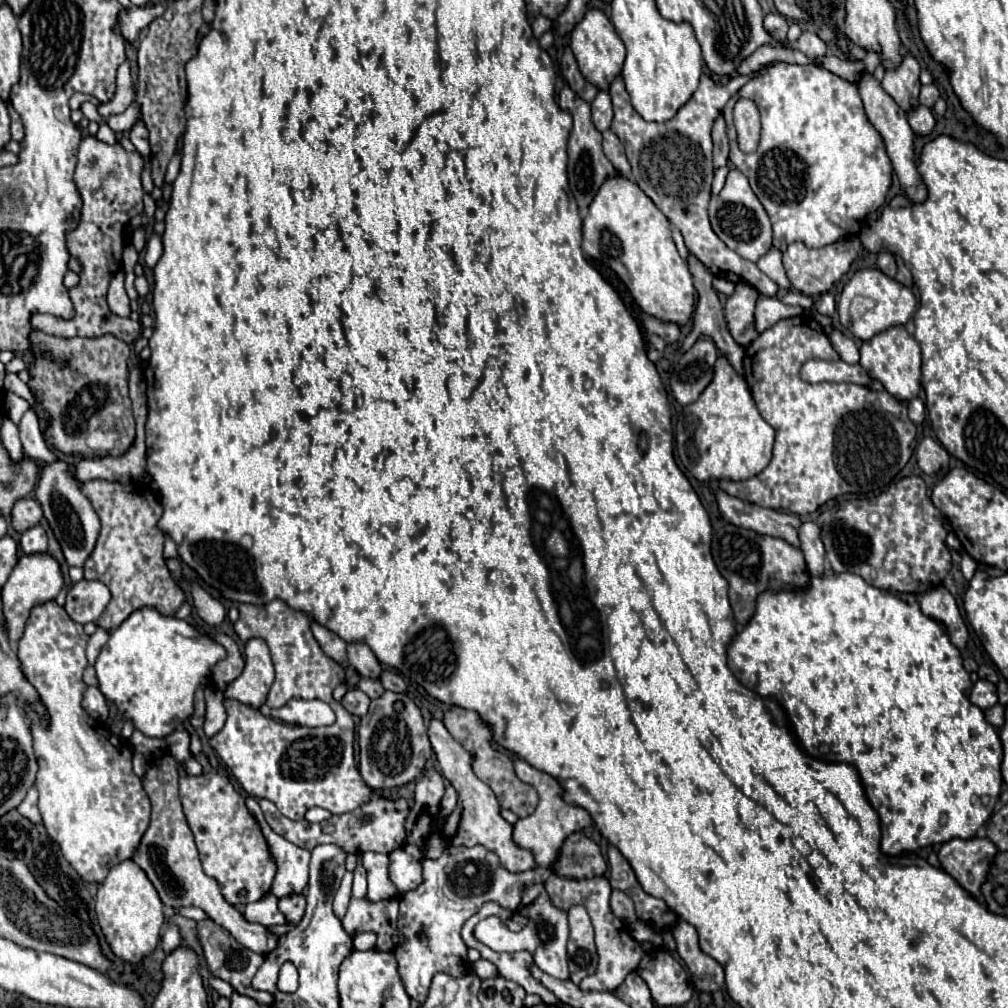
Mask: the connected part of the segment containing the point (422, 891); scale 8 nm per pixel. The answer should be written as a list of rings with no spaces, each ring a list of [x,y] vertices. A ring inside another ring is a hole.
[[[447,847],[439,859],[423,861],[423,883],[399,897],[399,945],[395,947],[395,959],[399,967],[399,977],[407,995],[419,1003],[425,1001],[431,979],[435,973],[447,973],[451,977],[463,977],[469,973],[467,951],[461,939],[463,923],[479,911],[479,907],[489,901],[489,895],[503,895],[503,907],[515,911],[521,903],[525,887],[533,883],[543,883],[551,875],[549,869],[535,867],[527,873],[509,873],[499,865],[495,853],[475,847]],[[421,929],[425,939],[419,939]]]

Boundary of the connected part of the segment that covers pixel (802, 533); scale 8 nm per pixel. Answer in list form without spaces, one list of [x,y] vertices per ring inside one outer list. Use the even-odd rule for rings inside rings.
[[[805,521],[799,527],[799,539],[809,573],[819,577],[819,567],[825,567],[825,545],[821,541],[821,529],[813,521]]]

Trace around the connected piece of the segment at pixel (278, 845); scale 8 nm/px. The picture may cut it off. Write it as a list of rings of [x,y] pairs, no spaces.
[[[247,797],[247,807],[251,809],[253,817],[259,821],[261,831],[271,845],[271,853],[277,861],[277,875],[271,887],[271,893],[275,897],[289,897],[293,893],[301,895],[307,887],[307,865],[309,865],[309,851],[293,845],[285,837],[277,835],[265,821],[263,811],[255,797]]]

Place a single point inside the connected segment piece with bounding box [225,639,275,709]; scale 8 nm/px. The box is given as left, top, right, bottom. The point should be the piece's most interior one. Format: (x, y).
(251, 687)

